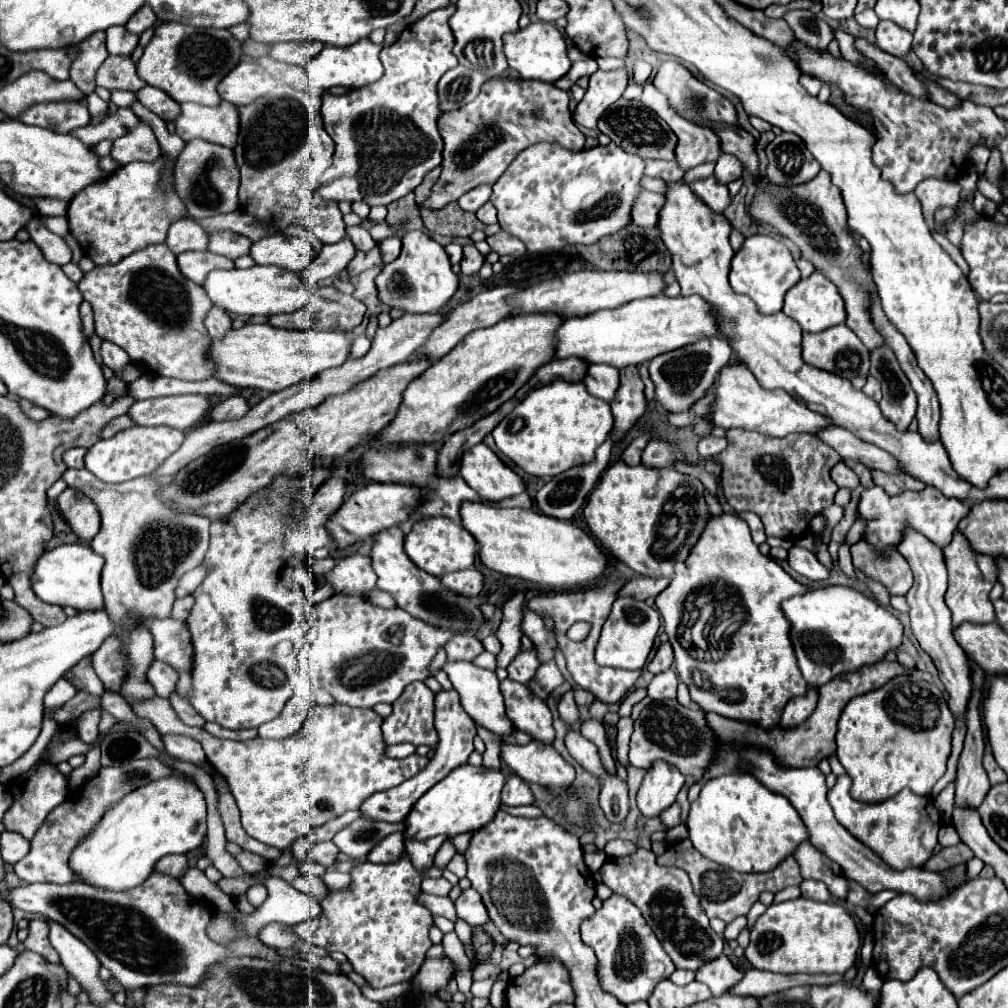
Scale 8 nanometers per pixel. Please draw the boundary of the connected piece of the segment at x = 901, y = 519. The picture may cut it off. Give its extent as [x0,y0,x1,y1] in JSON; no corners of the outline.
[857,487,969,553]

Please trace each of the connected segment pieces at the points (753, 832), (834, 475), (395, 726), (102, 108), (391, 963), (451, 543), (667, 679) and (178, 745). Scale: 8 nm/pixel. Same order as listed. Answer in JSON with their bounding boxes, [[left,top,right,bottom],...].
[[685,773,807,873],[831,463,859,489],[383,683,437,747],[87,93,107,115],[289,853,443,989],[405,517,477,577],[647,671,677,699],[161,735,205,763]]

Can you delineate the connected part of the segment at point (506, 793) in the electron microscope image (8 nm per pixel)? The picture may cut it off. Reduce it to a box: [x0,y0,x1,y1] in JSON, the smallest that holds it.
[501,773,533,807]

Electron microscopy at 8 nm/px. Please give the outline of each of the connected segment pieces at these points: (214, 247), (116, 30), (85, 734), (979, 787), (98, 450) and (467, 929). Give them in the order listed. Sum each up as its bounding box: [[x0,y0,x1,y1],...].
[[207,231,251,259],[105,27,139,55],[79,709,101,743],[955,667,991,809],[85,427,185,483],[454,918,475,959]]

